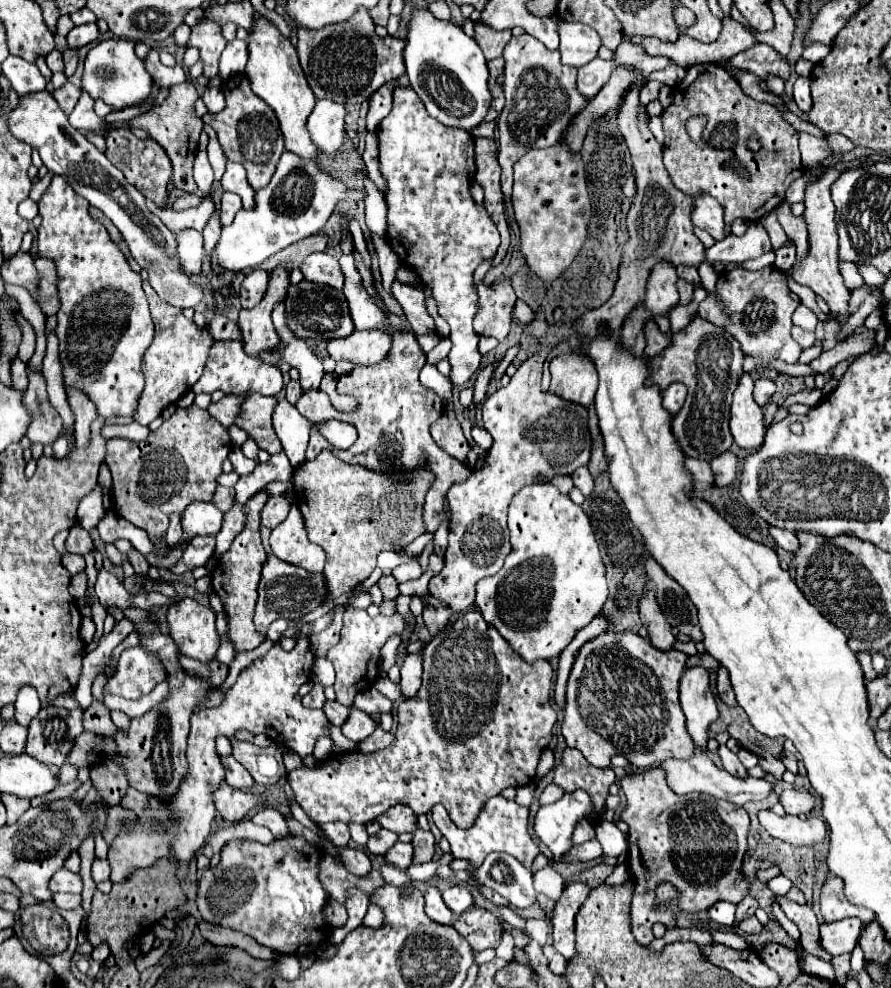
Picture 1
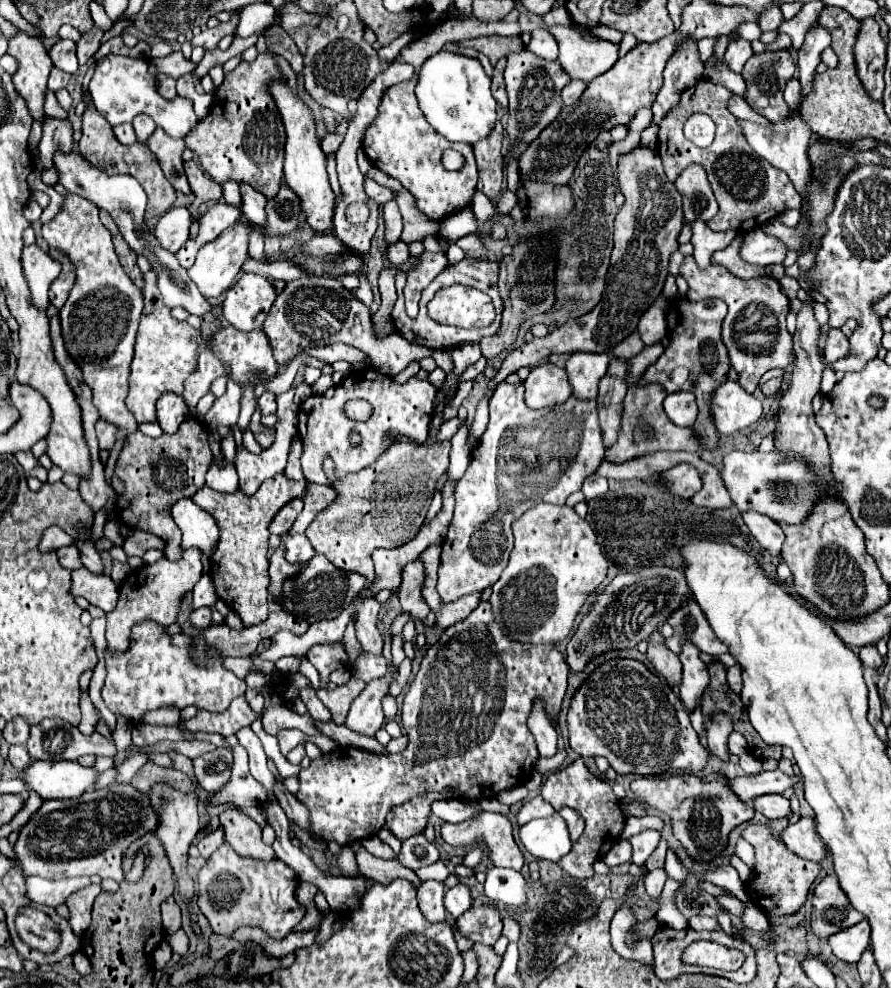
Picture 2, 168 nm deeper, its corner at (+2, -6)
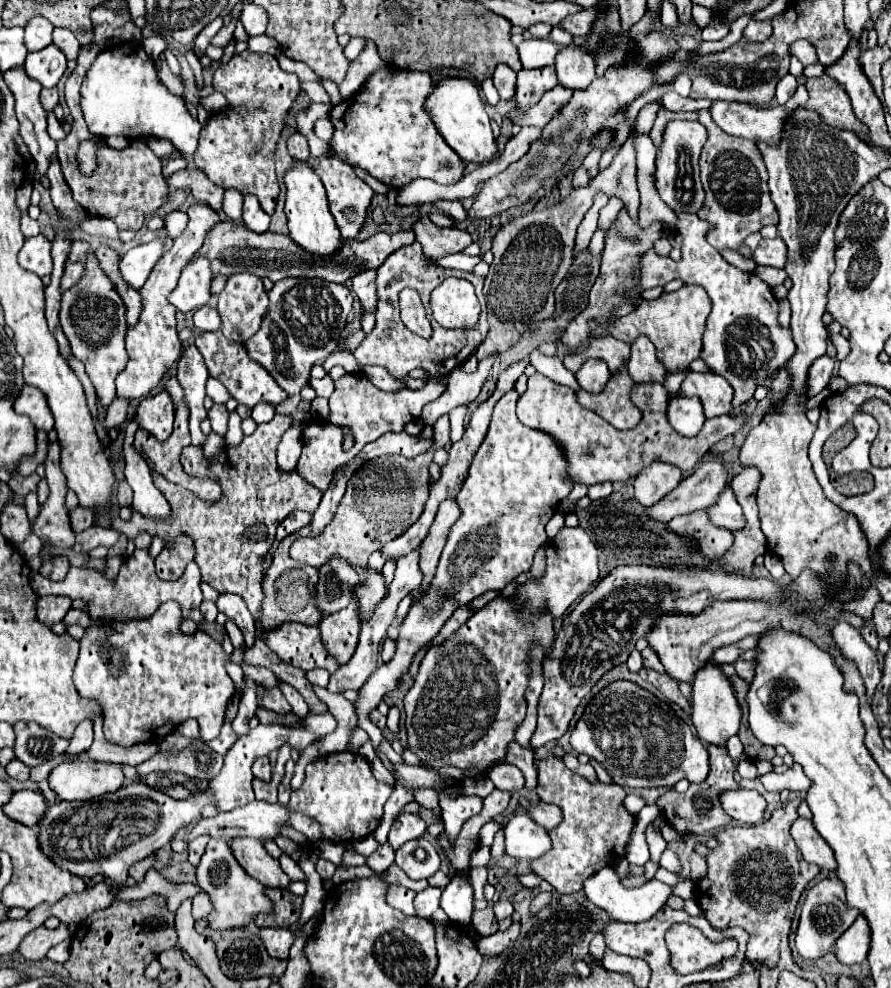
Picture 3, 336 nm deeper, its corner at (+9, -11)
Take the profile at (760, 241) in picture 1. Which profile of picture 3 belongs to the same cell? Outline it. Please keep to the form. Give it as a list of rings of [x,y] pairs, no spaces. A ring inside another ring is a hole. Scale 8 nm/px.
[[[780,237],[762,239],[760,245],[754,249],[752,259],[756,265],[768,265],[768,267],[782,269],[786,263],[786,245],[782,243]]]

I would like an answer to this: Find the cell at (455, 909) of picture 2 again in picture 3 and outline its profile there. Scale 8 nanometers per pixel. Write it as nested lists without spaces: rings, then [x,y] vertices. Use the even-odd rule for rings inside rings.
[[[452,877],[442,893],[440,907],[448,915],[450,923],[454,925],[470,925],[472,915],[472,887],[468,877]]]

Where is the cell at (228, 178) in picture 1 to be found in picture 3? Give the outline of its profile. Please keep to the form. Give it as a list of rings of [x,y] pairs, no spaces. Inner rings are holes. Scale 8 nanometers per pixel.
[[[246,195],[244,197],[244,215],[242,215],[244,225],[254,231],[254,233],[264,233],[270,225],[270,215],[266,215],[258,203],[258,197]]]

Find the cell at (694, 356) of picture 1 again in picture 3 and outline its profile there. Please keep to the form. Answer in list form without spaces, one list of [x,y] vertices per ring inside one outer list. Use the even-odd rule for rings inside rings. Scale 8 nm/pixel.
[[[684,285],[680,291],[662,293],[654,301],[642,301],[636,311],[618,319],[610,333],[618,339],[632,343],[636,337],[646,335],[658,349],[658,361],[668,373],[688,371],[690,363],[702,353],[702,335],[706,331],[706,319],[710,315],[710,299],[698,285]]]

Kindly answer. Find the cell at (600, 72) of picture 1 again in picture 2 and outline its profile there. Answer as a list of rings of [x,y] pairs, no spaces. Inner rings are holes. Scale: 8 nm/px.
[[[571,80],[565,90],[561,90],[561,100],[563,100],[563,106],[571,106],[577,102],[577,98],[581,96],[581,92],[585,90],[585,82],[579,82],[579,80]]]

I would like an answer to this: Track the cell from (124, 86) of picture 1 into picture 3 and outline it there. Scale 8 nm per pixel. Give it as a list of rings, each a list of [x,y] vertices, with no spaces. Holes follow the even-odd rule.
[[[140,43],[112,45],[100,51],[82,83],[82,111],[94,135],[124,135],[128,139],[158,137],[168,139],[184,155],[192,155],[198,145],[200,121],[190,115],[186,101],[172,95],[158,79],[154,61]]]

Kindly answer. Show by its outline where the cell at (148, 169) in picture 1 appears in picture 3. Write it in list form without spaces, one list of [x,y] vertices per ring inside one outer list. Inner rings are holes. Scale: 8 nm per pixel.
[[[104,45],[82,47],[82,51],[78,55],[78,67],[72,71],[72,75],[66,81],[66,105],[70,109],[70,115],[74,117],[74,123],[72,123],[72,131],[68,133],[68,137],[58,143],[56,155],[62,165],[62,175],[68,183],[68,187],[72,189],[76,203],[80,203],[94,217],[100,217],[100,215],[110,217],[118,225],[120,231],[138,231],[138,229],[142,229],[144,219],[150,217],[158,207],[162,207],[166,203],[168,185],[162,175],[160,157],[156,157],[146,143],[132,141],[126,149],[118,151],[118,149],[112,149],[110,145],[106,145],[106,141],[102,137],[92,135],[88,131],[88,125],[82,117],[82,107],[80,107],[80,87],[86,77],[86,71],[94,63],[94,59],[102,47]],[[88,139],[96,145],[96,169],[92,175],[84,175],[80,171],[80,163],[76,157],[80,143],[88,141]]]

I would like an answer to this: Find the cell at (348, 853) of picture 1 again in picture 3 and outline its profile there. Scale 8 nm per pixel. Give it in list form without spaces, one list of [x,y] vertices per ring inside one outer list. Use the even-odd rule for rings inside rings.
[[[268,757],[256,759],[256,761],[254,761],[254,767],[252,767],[252,773],[254,773],[256,779],[270,781],[270,779],[272,779],[272,767],[270,767],[270,763],[268,763]]]

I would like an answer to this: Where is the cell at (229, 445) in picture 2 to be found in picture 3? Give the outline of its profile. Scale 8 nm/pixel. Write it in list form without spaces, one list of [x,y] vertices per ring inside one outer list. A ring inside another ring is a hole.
[[[212,405],[212,409],[208,411],[208,419],[212,423],[214,433],[218,433],[220,437],[226,435],[226,427],[228,427],[228,411],[226,405]]]

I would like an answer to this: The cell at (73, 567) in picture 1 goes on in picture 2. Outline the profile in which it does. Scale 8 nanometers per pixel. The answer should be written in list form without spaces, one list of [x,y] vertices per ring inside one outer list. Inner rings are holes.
[[[79,568],[71,573],[71,594],[83,596],[89,604],[99,606],[101,610],[109,612],[117,606],[117,584],[107,574],[93,574],[85,568]]]

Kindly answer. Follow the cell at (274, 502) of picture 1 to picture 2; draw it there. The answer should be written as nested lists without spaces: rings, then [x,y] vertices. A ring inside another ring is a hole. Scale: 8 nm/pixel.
[[[295,498],[293,502],[289,502],[271,522],[271,534],[287,534],[289,528],[293,526],[297,514],[303,510],[303,500],[301,498]]]

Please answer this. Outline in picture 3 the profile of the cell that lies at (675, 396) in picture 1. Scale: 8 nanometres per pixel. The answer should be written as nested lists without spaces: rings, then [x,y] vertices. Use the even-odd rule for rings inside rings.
[[[676,395],[670,399],[666,417],[672,429],[686,437],[696,435],[702,429],[702,423],[706,421],[702,415],[702,403],[698,403],[698,399],[690,399],[684,395]]]

